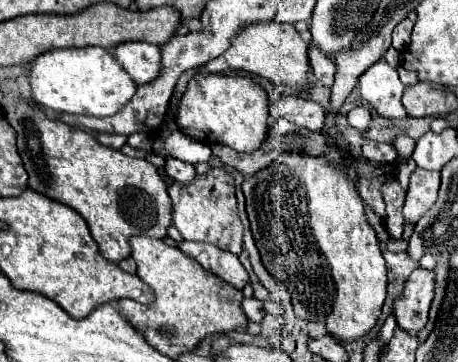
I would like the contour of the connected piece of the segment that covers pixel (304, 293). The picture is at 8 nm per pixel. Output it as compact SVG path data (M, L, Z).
M280 152L278 160L268 168L246 176L242 192L246 196L246 212L262 262L292 294L296 316L308 322L324 322L330 334L340 342L352 342L364 336L376 324L386 298L386 262L376 232L366 220L364 200L348 172L336 168L336 164L328 164L324 156Z

